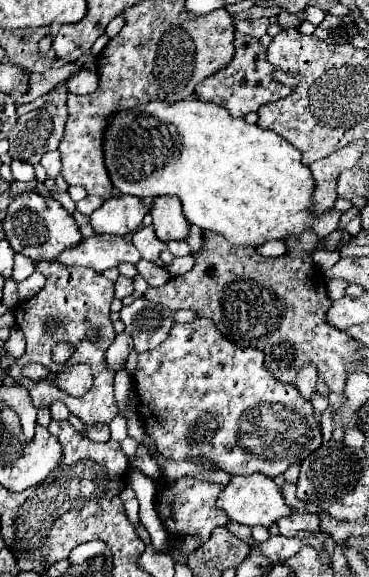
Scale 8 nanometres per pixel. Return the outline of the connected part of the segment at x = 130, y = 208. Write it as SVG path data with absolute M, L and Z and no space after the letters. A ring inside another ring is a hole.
M109 197L99 209L91 213L91 227L95 233L111 233L123 237L141 225L145 213L149 213L149 207L145 207L139 197Z

